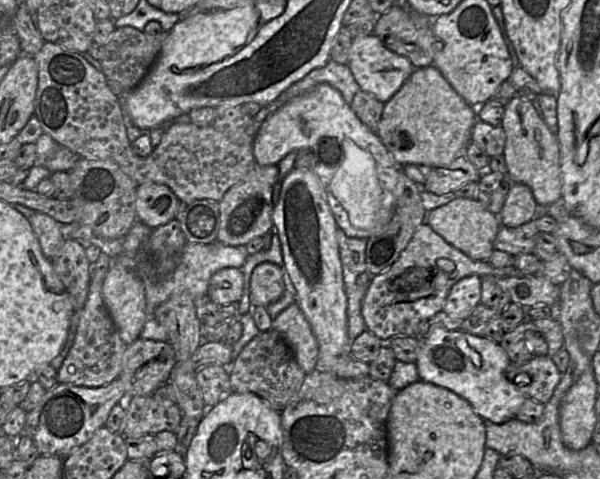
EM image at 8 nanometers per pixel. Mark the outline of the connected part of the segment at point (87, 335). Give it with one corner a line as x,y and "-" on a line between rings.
90,281
73,344
57,371
58,383
76,386
101,387
117,379
123,367
127,344
121,339
102,297
102,283

